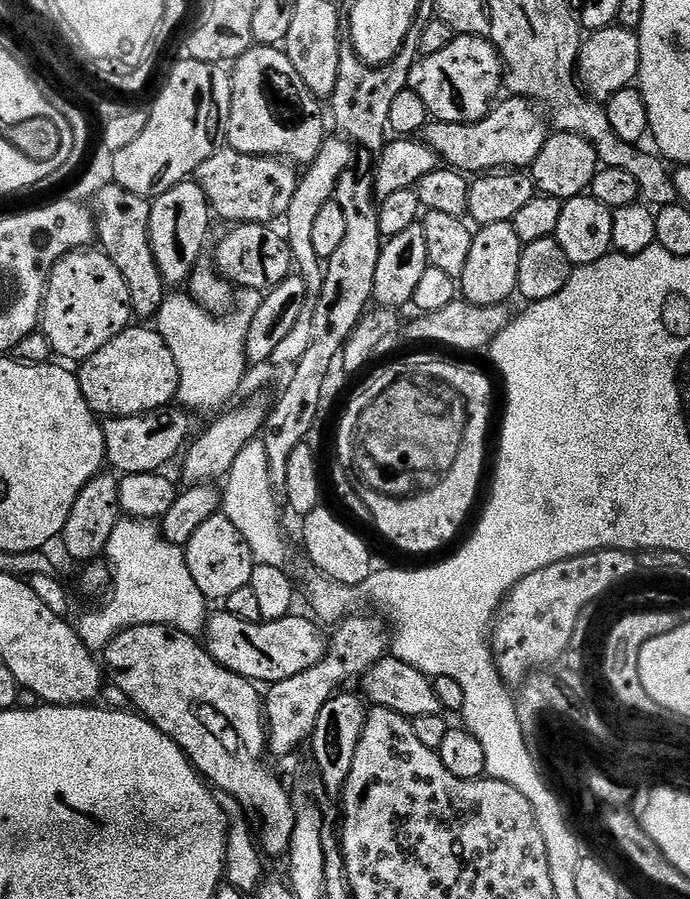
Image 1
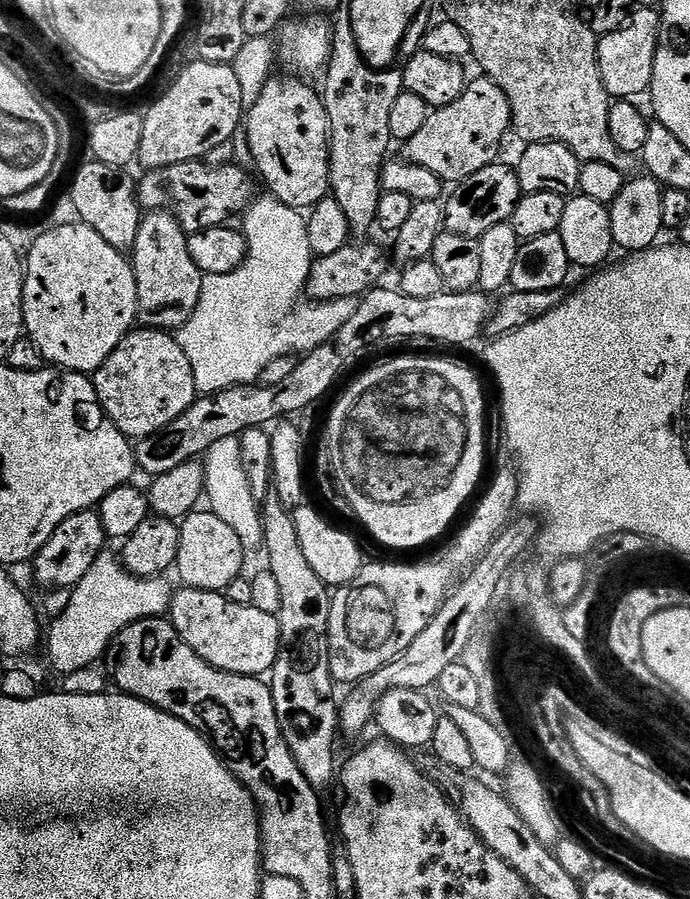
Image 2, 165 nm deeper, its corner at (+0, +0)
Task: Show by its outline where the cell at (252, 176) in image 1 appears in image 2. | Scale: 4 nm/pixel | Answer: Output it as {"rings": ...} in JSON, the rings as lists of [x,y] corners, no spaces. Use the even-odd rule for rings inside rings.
{"rings":[[[191,160],[145,171],[145,176],[138,180],[141,205],[148,210],[172,213],[189,234],[227,225],[231,216],[239,217],[247,212],[257,195],[257,181],[253,173],[239,163],[231,163],[221,168],[211,168],[204,160]]]}

